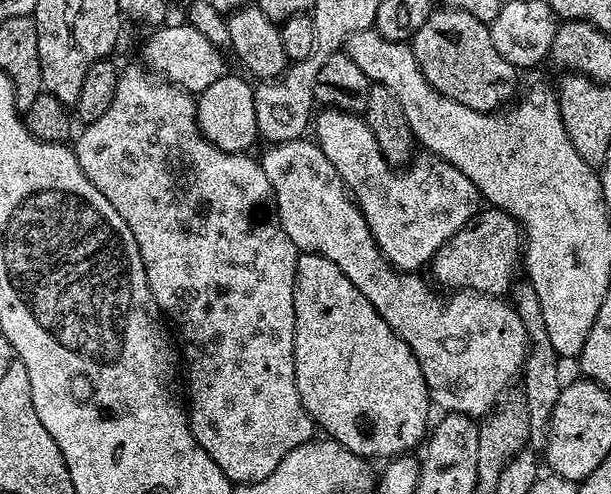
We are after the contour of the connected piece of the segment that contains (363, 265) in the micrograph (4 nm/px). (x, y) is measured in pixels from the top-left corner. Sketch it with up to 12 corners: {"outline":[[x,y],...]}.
{"outline":[[312,139],[259,163],[301,252],[411,346],[430,401],[488,416],[529,335],[488,292],[433,292],[379,250]]}

